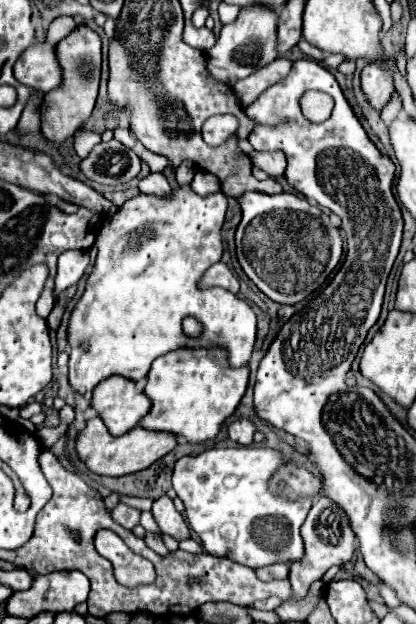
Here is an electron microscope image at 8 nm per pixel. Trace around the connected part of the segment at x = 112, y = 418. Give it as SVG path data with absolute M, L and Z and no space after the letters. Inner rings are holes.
M110 377L92 391L92 409L96 409L112 437L134 429L150 411L150 405L150 399L138 393L132 381L120 377Z

